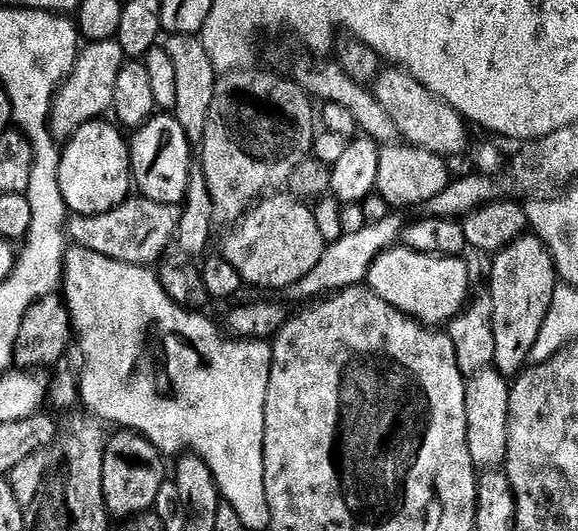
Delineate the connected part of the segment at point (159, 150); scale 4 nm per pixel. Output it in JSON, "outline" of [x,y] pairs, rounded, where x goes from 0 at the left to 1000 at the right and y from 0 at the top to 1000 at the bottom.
{"outline":[[[272,213],[249,232],[234,241],[237,254],[232,277],[242,284],[263,284],[249,299],[249,307],[237,305],[232,315],[232,345],[240,365],[260,379],[275,382],[317,384],[332,337],[332,296],[336,303],[336,277],[325,267],[315,235],[298,213]]]}

